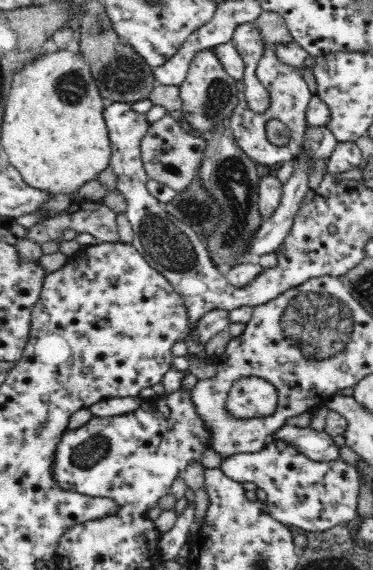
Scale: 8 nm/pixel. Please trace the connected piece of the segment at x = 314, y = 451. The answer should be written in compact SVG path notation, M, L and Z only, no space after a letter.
M285 424L280 427L269 444L273 441L286 441L296 447L299 453L316 462L338 462L340 458L340 447L332 441L332 436L325 431L314 430L310 427L300 428Z

